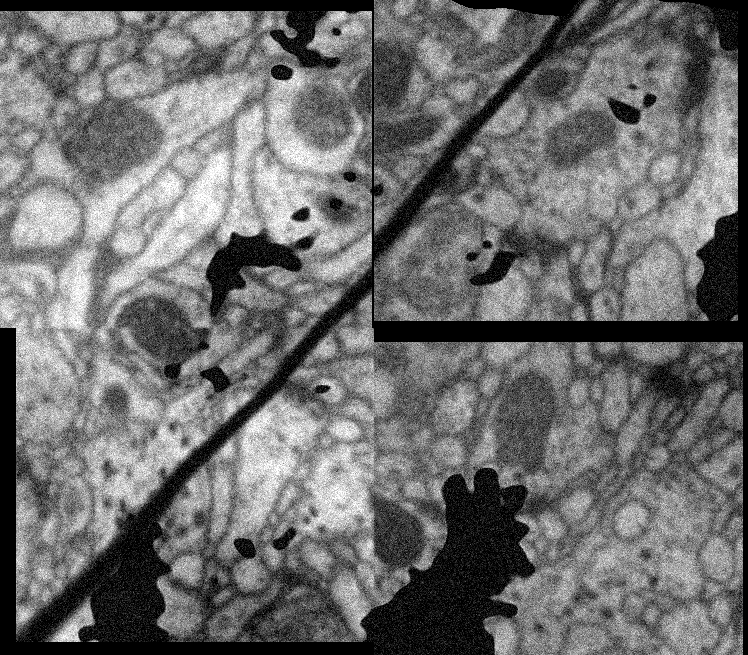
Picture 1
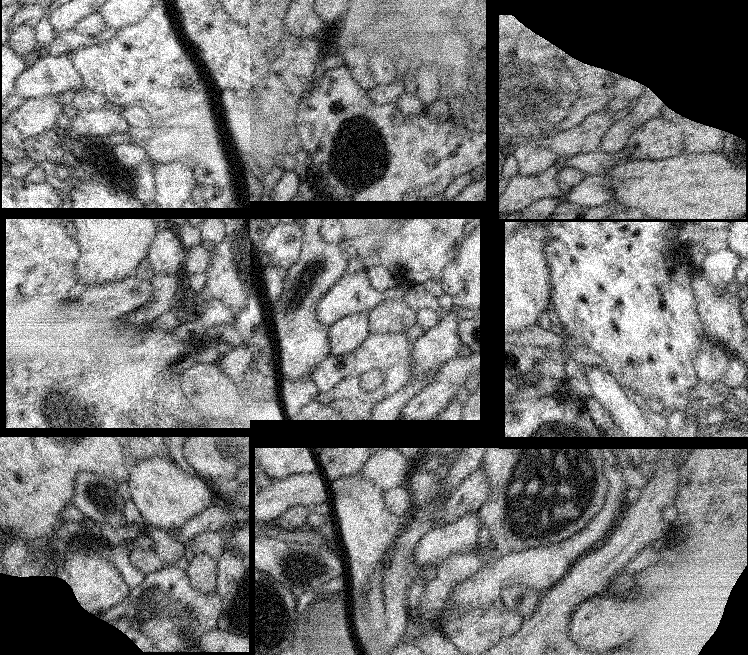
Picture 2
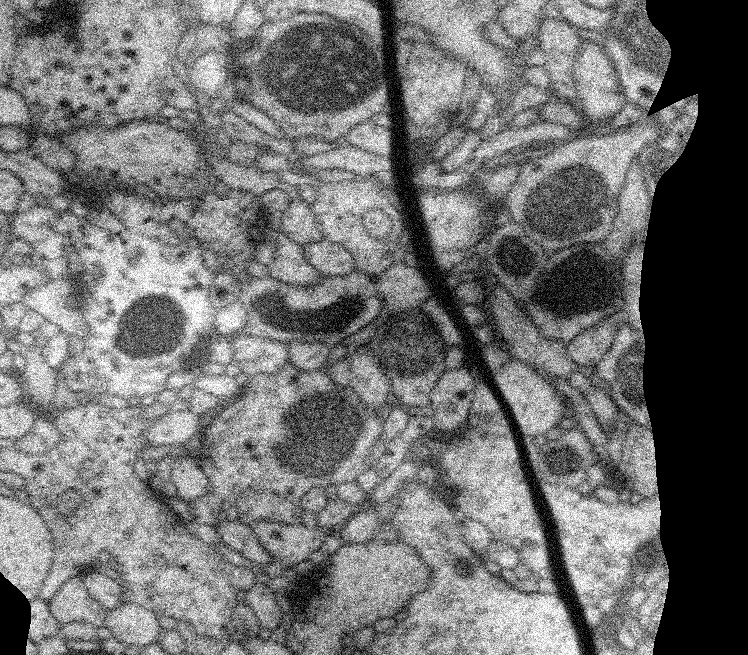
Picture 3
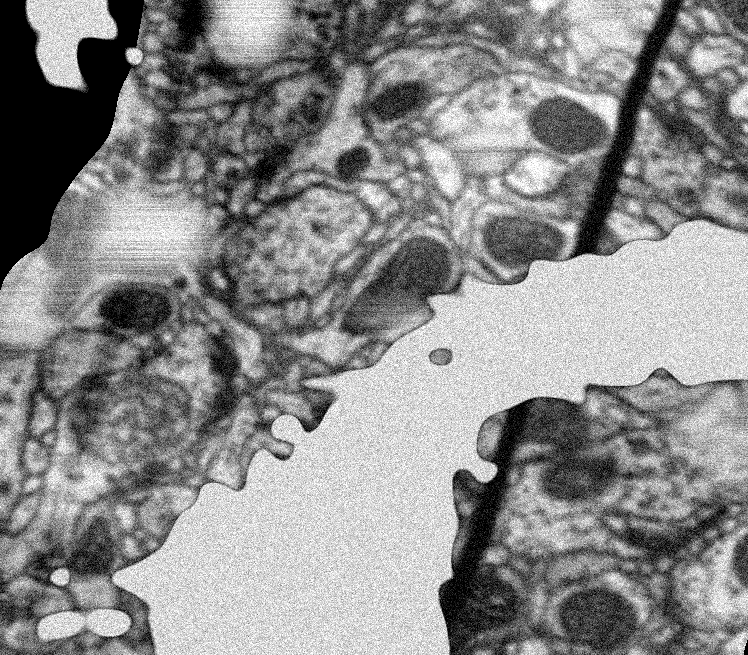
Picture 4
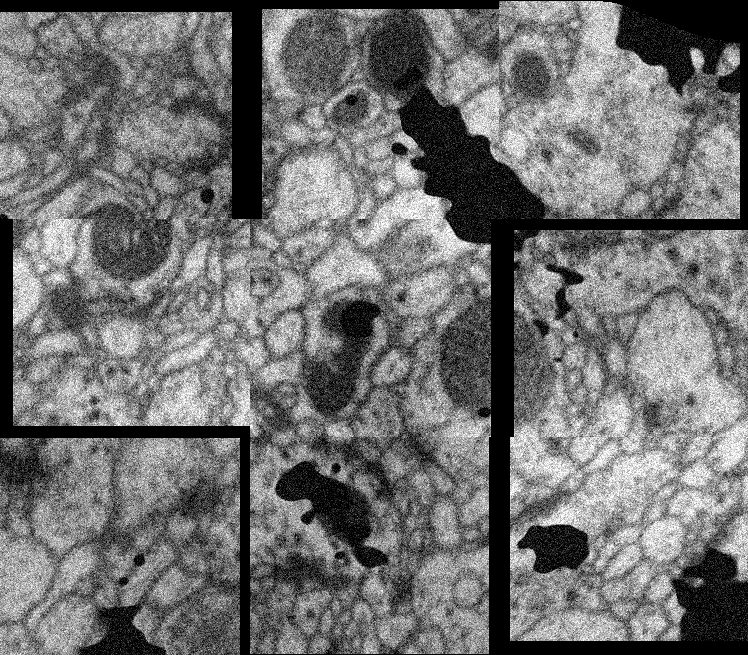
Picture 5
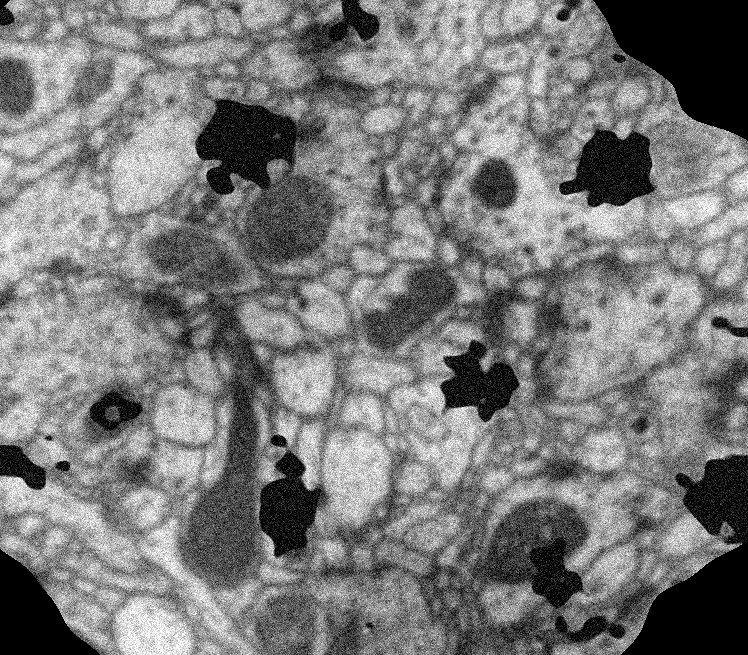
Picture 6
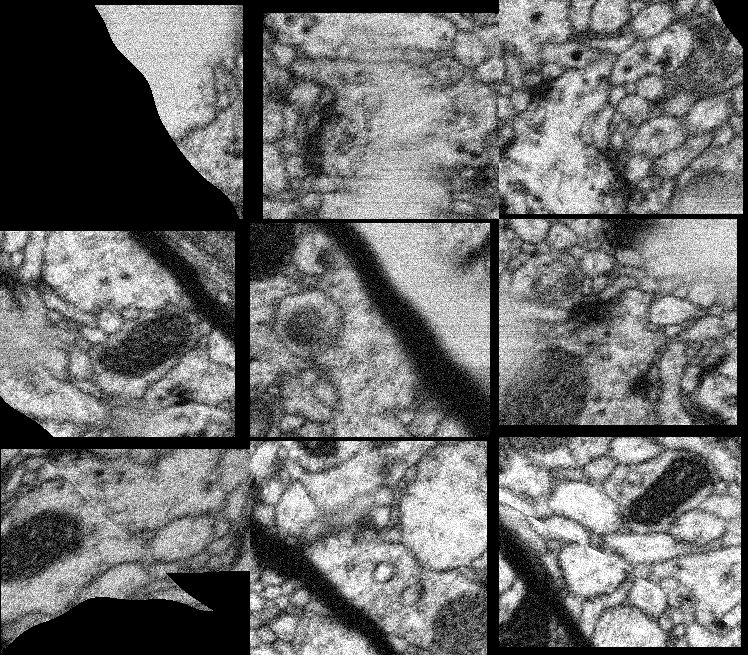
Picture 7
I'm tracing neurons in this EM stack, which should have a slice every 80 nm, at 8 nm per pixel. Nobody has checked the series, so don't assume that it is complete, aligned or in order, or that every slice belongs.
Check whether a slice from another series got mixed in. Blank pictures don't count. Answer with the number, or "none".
4

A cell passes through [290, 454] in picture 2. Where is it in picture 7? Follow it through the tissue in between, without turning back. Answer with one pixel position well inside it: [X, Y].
[595, 563]

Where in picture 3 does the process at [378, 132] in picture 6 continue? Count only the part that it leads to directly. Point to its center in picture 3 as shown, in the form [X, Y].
[191, 484]

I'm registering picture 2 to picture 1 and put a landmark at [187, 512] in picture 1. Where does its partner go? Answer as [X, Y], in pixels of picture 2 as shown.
[568, 229]

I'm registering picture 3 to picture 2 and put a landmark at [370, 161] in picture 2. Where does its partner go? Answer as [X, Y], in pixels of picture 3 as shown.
[156, 312]

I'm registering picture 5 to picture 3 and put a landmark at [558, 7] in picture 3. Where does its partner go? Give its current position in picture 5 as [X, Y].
[86, 23]

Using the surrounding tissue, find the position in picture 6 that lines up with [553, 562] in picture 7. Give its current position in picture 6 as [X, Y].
[270, 364]

